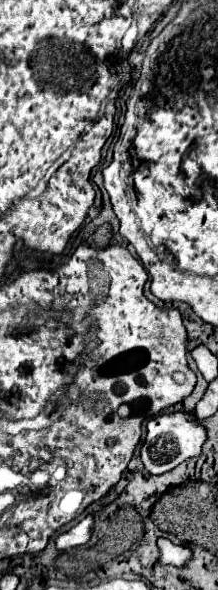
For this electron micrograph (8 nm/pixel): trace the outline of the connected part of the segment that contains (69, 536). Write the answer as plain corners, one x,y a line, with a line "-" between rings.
92,515
84,517
80,523
76,523
74,527
70,527
66,533
60,533
56,537
56,549
58,551
68,551
68,549
74,549
74,547
80,547
84,543
88,543
90,535
92,535

